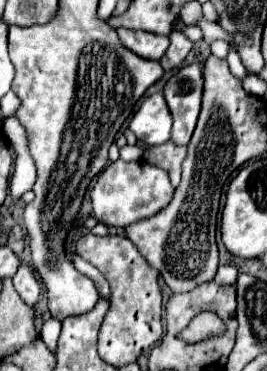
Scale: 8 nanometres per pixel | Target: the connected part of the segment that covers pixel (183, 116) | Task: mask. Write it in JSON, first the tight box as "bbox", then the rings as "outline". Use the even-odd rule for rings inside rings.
{"bbox":[164,63,204,145],"outline":[[[192,63],[174,73],[164,85],[164,99],[172,113],[172,141],[176,145],[186,145],[196,127],[196,119],[202,103],[202,67],[204,63]]]}

